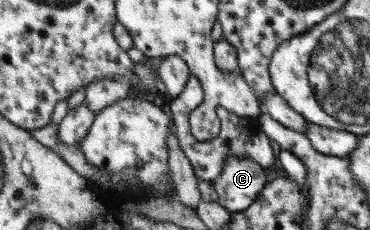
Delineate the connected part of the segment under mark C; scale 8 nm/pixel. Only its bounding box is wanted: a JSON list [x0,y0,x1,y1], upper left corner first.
[211,157,270,213]

